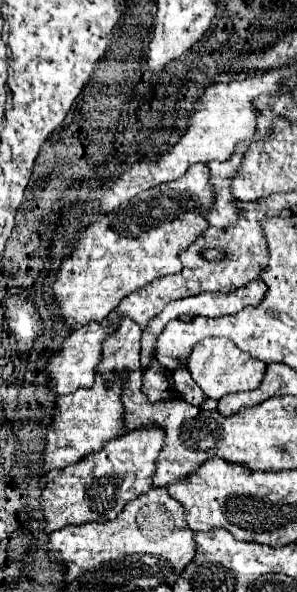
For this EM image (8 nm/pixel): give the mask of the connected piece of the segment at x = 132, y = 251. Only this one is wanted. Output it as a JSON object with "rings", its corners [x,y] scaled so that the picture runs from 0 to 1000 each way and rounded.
{"rings":[[[657,277],[643,280],[643,287],[630,287],[616,301],[515,314],[508,321],[461,328],[441,341],[421,341],[380,358],[340,365],[333,375],[273,392],[253,422],[205,446],[199,473],[178,480],[178,500],[205,517],[205,530],[219,534],[226,551],[259,554],[306,541],[347,544],[428,497],[495,483],[502,476],[542,466],[603,463],[616,456],[603,429],[630,422],[630,416],[643,416],[704,385],[690,358],[717,345],[724,345],[724,314],[710,311],[710,291],[684,277]]]}

